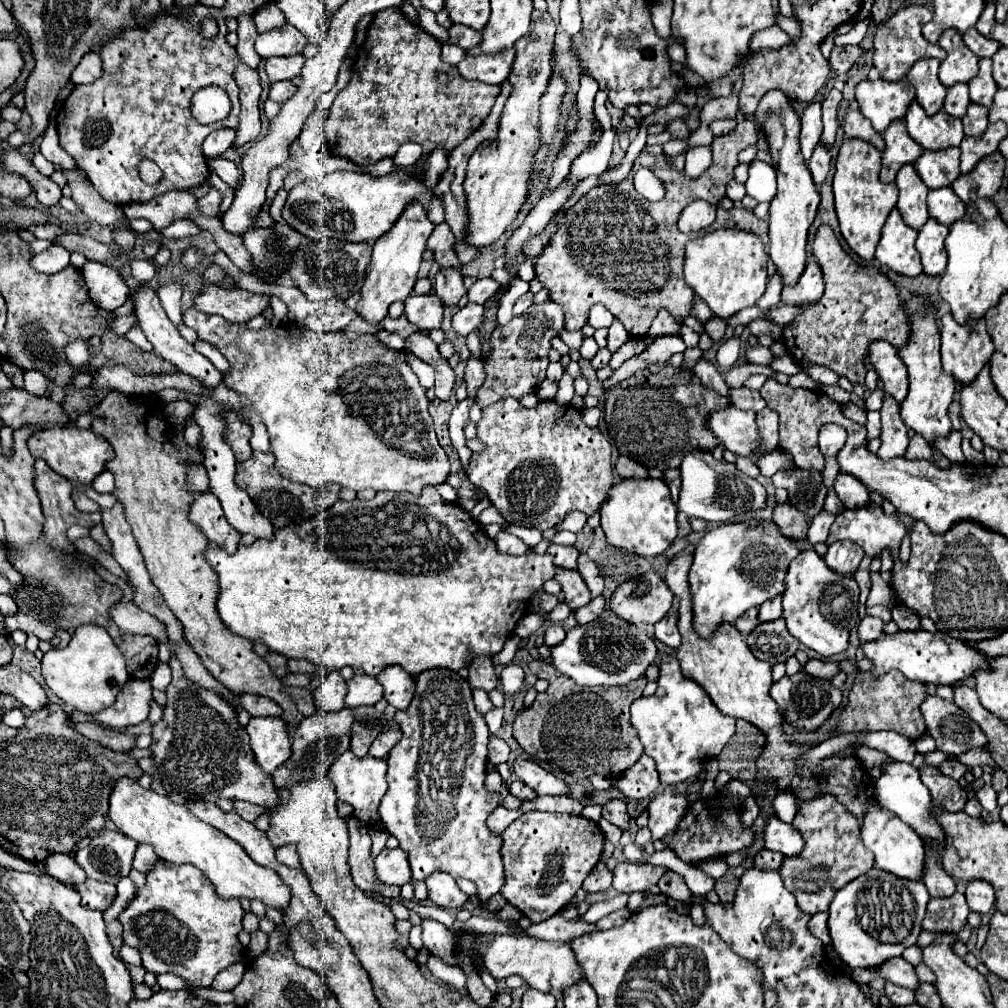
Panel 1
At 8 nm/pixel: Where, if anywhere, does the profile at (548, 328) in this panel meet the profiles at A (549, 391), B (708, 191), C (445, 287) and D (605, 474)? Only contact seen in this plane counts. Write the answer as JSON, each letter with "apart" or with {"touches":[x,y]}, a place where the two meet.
{"A":{"touches":[540,384]},"B":{"touches":[561,308]},"C":"apart","D":{"touches":[500,400]}}

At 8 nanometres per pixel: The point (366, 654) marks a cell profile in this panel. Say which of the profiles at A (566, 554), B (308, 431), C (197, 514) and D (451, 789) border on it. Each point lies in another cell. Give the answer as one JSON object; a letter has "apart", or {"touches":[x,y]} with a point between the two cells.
{"A":{"touches":[552,558]},"B":{"touches":[406,491]},"C":{"touches":[222,548]},"D":{"touches":[437,667]}}

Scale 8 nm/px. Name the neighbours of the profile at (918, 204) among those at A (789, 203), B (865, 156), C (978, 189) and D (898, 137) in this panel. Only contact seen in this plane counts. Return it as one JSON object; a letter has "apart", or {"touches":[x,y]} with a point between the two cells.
{"A":"apart","B":{"touches":[897,193]},"C":"apart","D":{"touches":[900,168]}}

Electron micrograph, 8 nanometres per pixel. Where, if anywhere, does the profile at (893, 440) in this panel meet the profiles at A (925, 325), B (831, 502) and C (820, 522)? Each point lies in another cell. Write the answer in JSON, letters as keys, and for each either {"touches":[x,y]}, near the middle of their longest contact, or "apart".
{"A":{"touches":[902,418]},"B":"apart","C":"apart"}

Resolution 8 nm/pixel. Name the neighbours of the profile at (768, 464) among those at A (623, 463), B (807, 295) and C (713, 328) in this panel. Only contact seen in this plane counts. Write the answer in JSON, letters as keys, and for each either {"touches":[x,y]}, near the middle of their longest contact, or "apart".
{"A":"apart","B":"apart","C":"apart"}

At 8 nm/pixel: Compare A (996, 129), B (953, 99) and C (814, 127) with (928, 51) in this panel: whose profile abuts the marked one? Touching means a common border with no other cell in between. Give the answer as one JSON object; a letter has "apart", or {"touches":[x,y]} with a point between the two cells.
{"A":"apart","B":"apart","C":"apart"}

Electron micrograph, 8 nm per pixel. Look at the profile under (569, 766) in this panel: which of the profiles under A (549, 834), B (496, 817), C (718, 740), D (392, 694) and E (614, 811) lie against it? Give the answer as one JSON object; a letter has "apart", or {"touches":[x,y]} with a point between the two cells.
{"A":"apart","B":"apart","C":{"touches":[633,727]},"D":"apart","E":"apart"}

